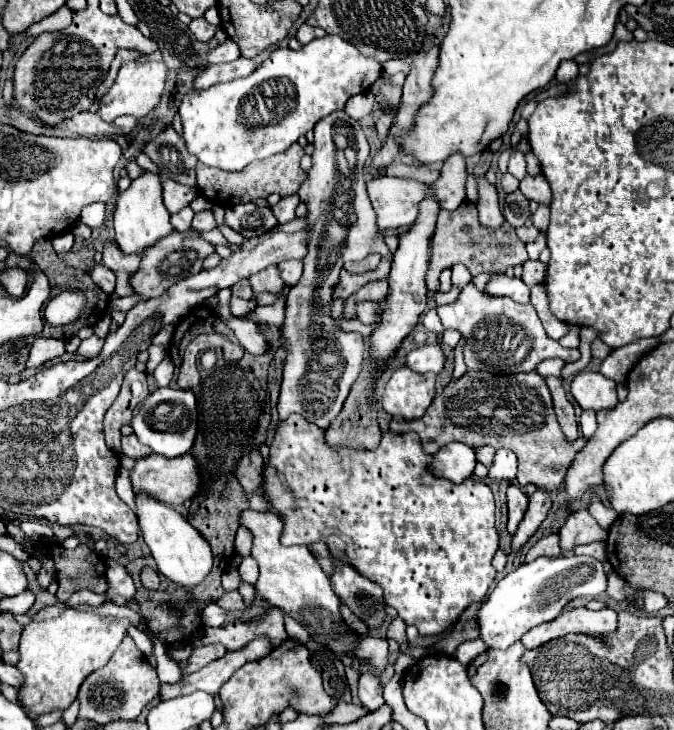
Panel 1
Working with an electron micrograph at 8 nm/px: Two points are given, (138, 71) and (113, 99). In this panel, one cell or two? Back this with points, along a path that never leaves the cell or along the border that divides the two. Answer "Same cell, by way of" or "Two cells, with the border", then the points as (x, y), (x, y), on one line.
Same cell, by way of (124, 87)

